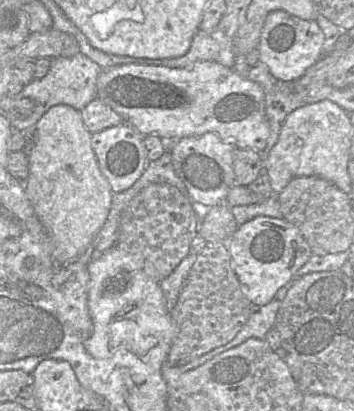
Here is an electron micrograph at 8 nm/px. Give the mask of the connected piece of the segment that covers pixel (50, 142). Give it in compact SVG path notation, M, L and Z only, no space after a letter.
M63 104L52 106L44 113L44 115L40 118L34 128L28 132L28 147L26 148L26 153L28 157L28 175L26 180L21 182L23 182L24 184L24 189L28 200L30 201L37 217L45 227L48 236L51 239L52 256L54 260L61 266L67 265L70 262L76 260L86 251L86 249L92 243L95 236L98 234L98 232L106 222L114 195L109 182L99 168L97 158L91 147L91 136L92 133L90 133L83 124L81 112L69 105Z

